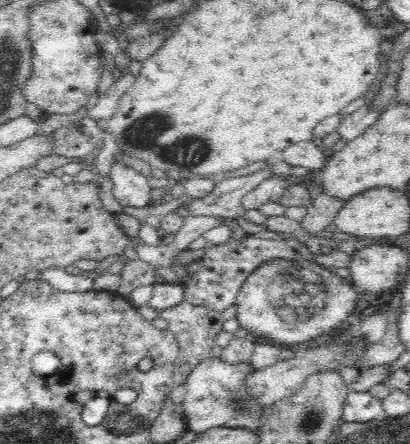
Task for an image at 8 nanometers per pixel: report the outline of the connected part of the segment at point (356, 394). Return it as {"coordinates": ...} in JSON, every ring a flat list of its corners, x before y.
{"coordinates":[[351,390,347,395,342,420,344,422,364,423,378,419,380,415,384,419,384,412,381,401,375,399,369,392]]}

